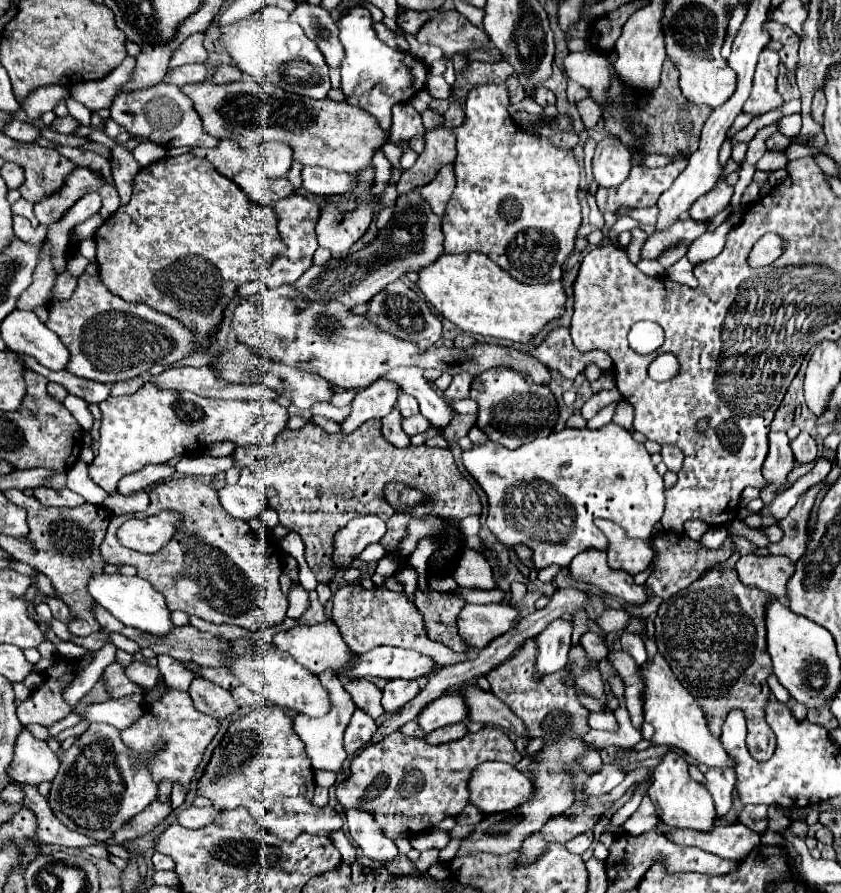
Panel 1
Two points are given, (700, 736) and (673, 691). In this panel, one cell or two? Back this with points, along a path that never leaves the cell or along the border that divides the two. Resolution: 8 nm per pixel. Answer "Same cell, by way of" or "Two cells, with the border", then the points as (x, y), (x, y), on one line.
Same cell, by way of (681, 714)

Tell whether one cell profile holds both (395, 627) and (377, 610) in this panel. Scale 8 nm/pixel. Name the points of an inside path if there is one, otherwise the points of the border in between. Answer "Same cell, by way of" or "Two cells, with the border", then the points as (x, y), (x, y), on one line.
Same cell, by way of (384, 621)

